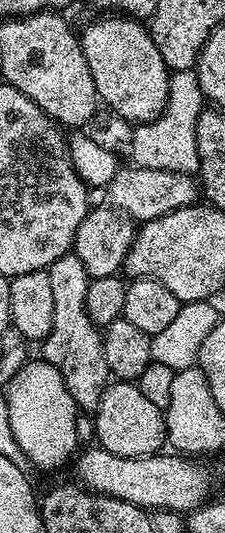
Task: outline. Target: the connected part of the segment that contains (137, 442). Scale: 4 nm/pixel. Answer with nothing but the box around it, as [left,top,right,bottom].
[97,380,166,457]

